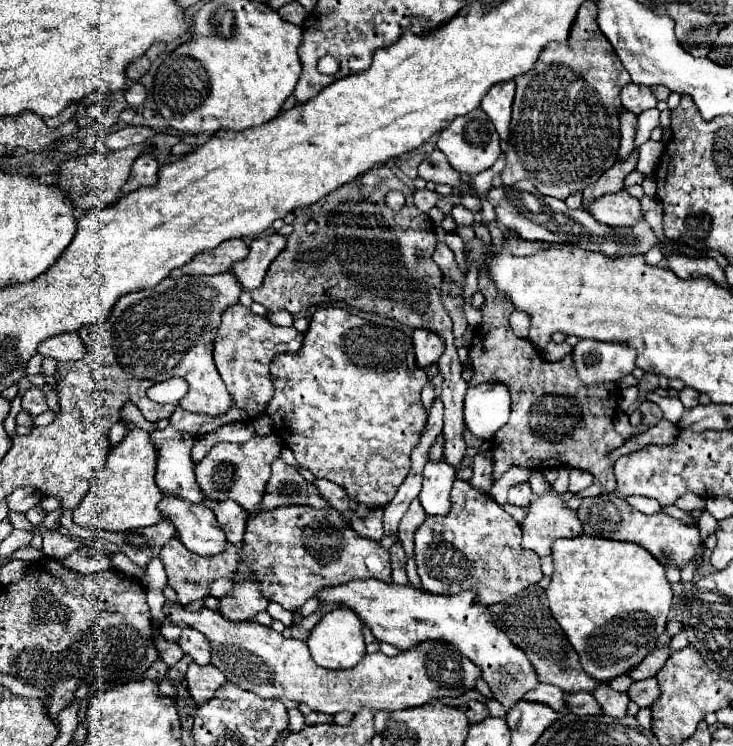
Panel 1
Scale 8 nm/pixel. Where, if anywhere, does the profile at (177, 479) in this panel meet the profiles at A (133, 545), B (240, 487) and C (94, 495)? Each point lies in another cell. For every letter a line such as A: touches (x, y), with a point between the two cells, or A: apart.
A: apart
B: touches (198, 482)
C: touches (155, 464)

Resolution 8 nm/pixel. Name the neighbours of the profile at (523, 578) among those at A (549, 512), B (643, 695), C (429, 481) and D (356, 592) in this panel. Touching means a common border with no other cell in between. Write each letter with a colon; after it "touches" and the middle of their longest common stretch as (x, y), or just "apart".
A: touches (521, 543)
B: apart
C: touches (449, 507)
D: touches (457, 593)

